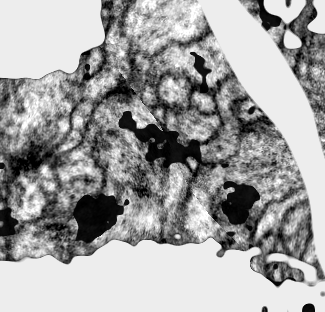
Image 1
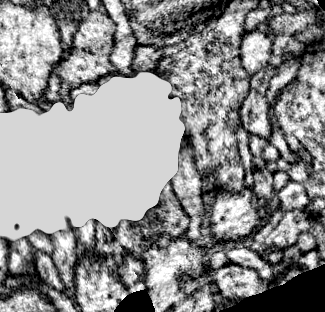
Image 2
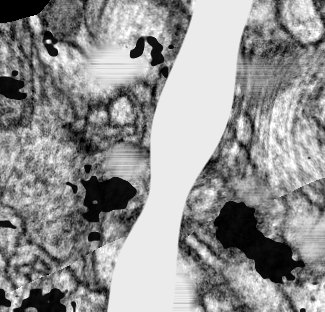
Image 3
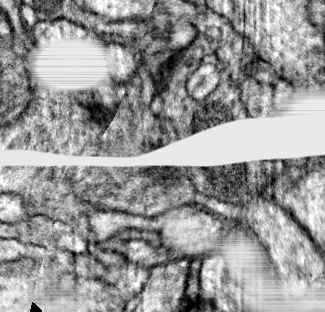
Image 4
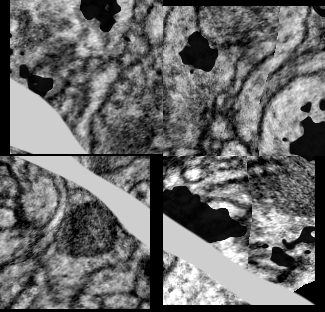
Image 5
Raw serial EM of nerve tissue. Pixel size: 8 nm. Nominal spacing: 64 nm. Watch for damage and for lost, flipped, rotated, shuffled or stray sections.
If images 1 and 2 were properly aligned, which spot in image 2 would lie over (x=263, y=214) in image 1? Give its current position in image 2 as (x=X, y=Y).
(x=237, y=140)

